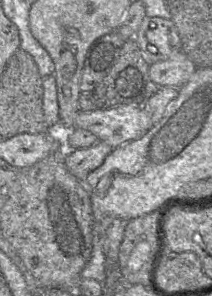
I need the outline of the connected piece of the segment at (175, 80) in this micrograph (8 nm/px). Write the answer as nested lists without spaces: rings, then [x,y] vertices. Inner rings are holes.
[[[176,52],[168,59],[149,66],[149,79],[159,87],[180,88],[193,75],[196,67],[182,52]]]

